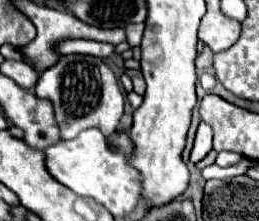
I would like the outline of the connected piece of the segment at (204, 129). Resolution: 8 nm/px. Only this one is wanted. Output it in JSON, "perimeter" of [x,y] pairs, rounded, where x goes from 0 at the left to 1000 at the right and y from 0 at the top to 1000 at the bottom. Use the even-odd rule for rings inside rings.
{"perimeter":[[[776,548],[768,575],[761,575],[761,611],[753,611],[745,674],[737,674],[737,729],[745,738],[776,729],[815,683],[815,620],[822,620],[822,593],[807,584],[799,557]]]}

